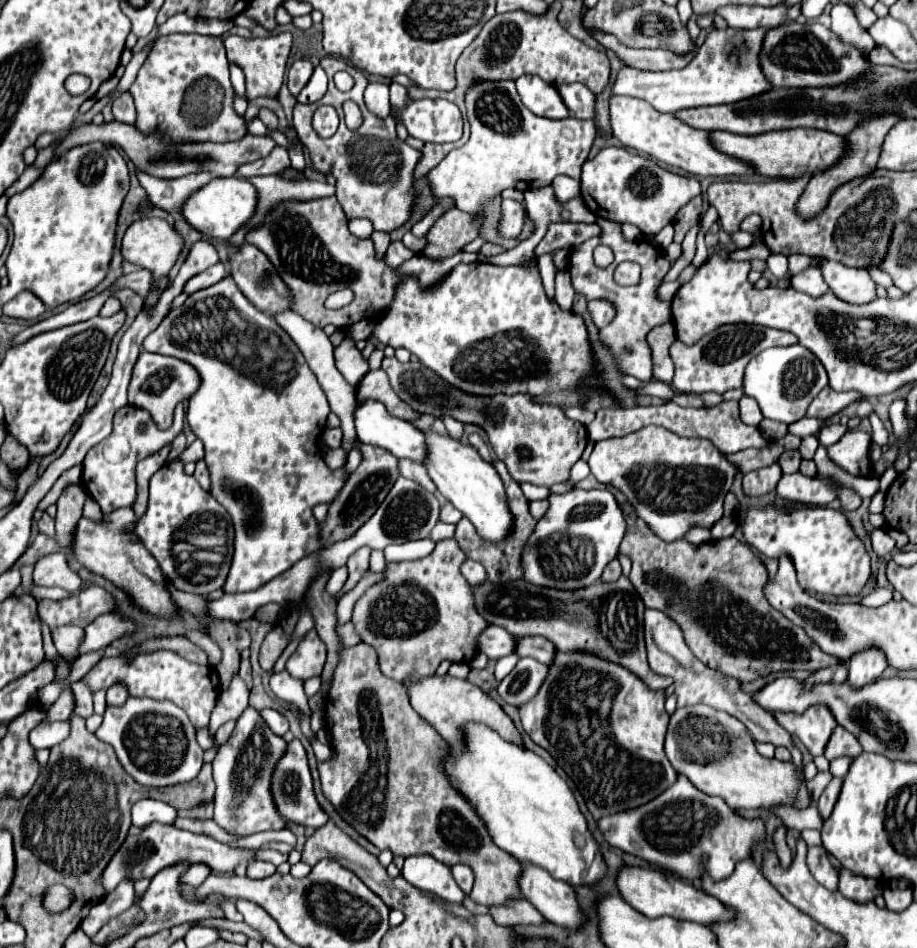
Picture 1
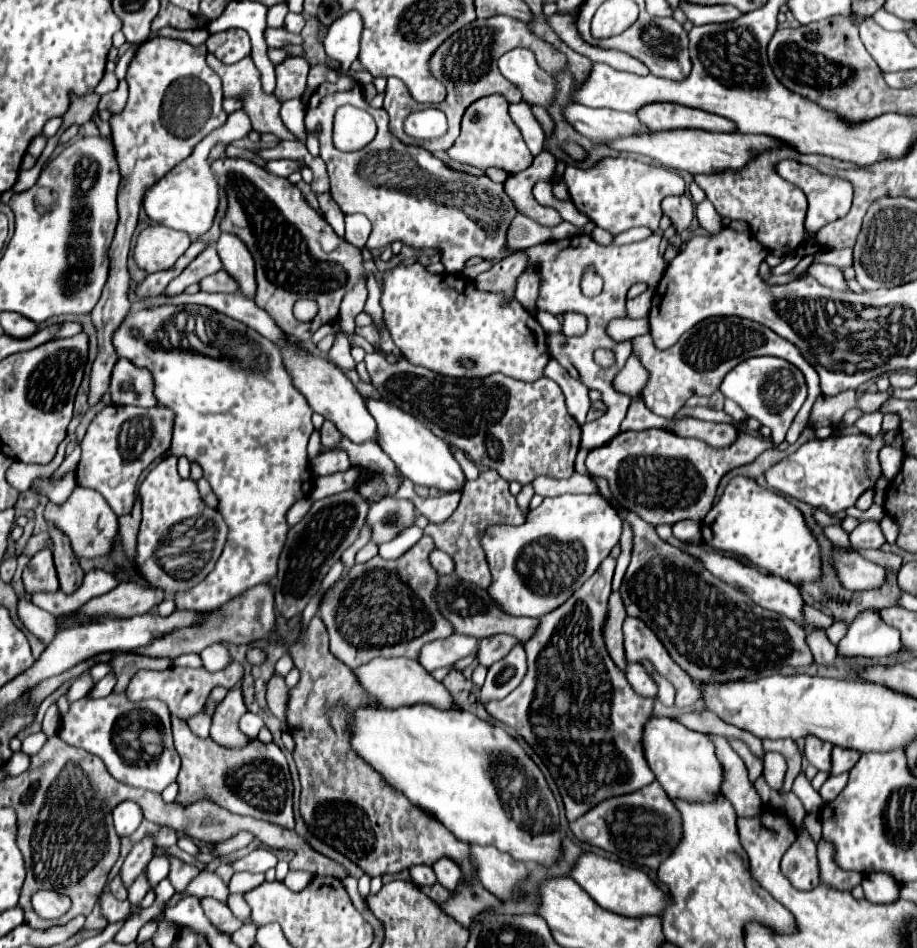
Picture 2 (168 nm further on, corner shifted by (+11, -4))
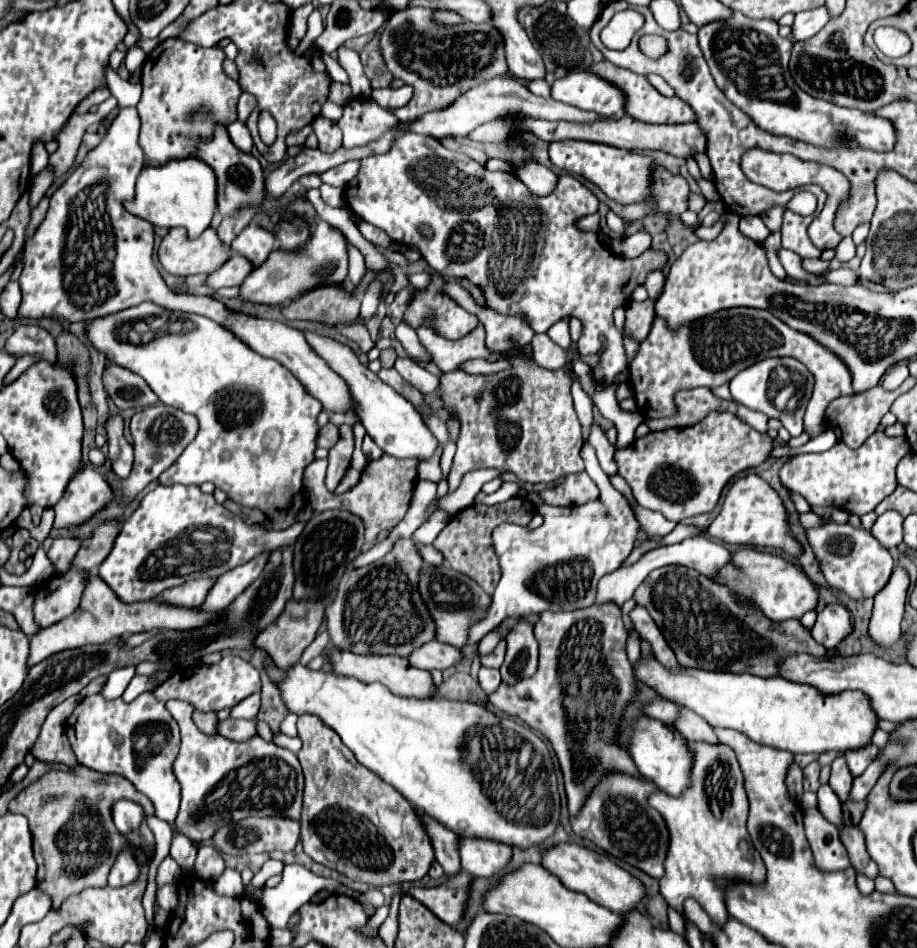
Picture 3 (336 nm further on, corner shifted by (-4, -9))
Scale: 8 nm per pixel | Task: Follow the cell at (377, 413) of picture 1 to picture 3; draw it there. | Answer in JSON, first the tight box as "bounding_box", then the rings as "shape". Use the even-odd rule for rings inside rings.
{"bounding_box":[222,310,354,412],"shape":[[[230,310],[230,314],[222,322],[222,326],[228,332],[232,332],[238,340],[242,340],[248,348],[256,350],[258,354],[262,354],[266,358],[274,358],[280,364],[284,364],[292,374],[296,374],[296,378],[300,378],[300,382],[306,386],[306,390],[322,402],[324,408],[328,408],[332,412],[346,412],[346,410],[354,412],[352,398],[348,400],[348,386],[344,386],[344,382],[340,382],[338,374],[332,374],[332,370],[328,370],[328,364],[322,358],[318,358],[318,354],[312,354],[312,348],[308,346],[308,342],[304,342],[302,332],[290,328],[288,324],[284,324],[280,320],[258,318],[258,316],[246,314],[242,310]]]}

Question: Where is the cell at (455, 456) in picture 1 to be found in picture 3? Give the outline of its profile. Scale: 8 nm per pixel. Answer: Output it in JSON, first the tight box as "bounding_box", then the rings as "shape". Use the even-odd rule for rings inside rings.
{"bounding_box":[304,332,438,460],"shape":[[[304,332],[304,338],[310,344],[310,348],[346,382],[360,424],[386,454],[394,458],[420,458],[420,460],[432,458],[432,454],[438,448],[438,442],[424,424],[424,420],[420,418],[420,414],[416,412],[416,408],[404,396],[394,392],[374,372],[362,366],[356,352],[346,344],[328,336],[320,336],[316,332]]]}

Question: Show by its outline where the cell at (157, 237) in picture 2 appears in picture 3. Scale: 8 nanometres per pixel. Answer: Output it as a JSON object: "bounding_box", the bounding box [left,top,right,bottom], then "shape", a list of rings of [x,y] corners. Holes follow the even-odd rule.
{"bounding_box":[158,226,232,276],"shape":[[[210,226],[206,228],[198,238],[188,238],[186,230],[182,228],[172,228],[164,238],[162,244],[158,248],[158,260],[162,264],[162,268],[170,274],[176,276],[190,276],[190,274],[212,274],[214,270],[218,270],[228,258],[232,256],[232,246],[224,244],[218,238],[218,232]]]}

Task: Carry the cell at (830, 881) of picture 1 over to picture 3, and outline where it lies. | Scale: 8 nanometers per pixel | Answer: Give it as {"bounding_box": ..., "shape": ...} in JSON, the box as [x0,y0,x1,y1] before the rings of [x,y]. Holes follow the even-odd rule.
{"bounding_box":[804,808,850,870],"shape":[[[816,808],[804,810],[804,826],[816,866],[822,870],[846,870],[850,866],[846,848],[840,840],[840,828],[830,824]]]}

